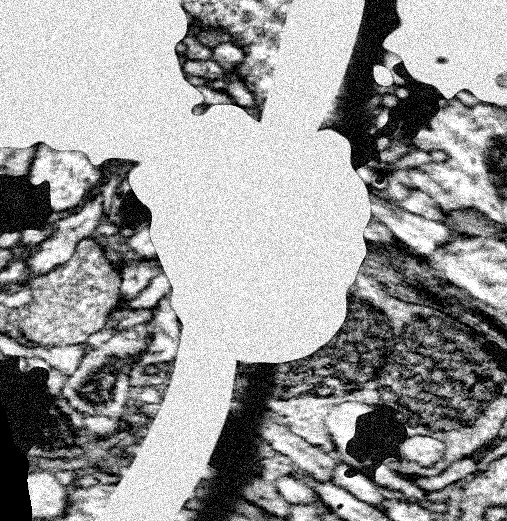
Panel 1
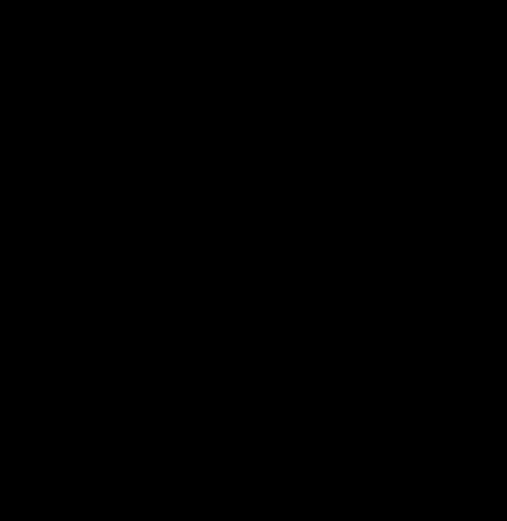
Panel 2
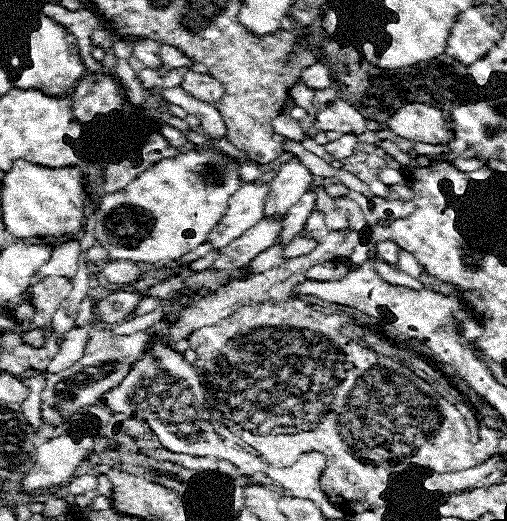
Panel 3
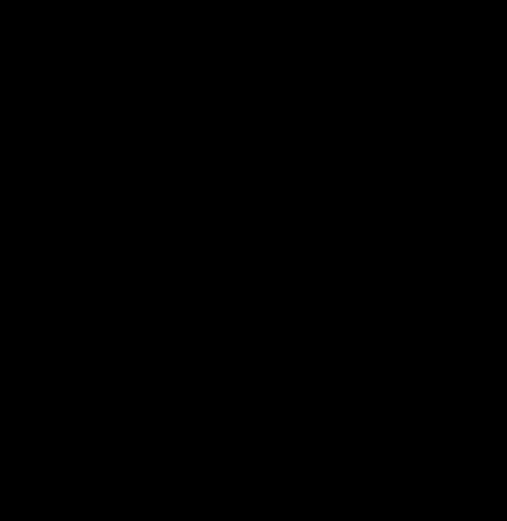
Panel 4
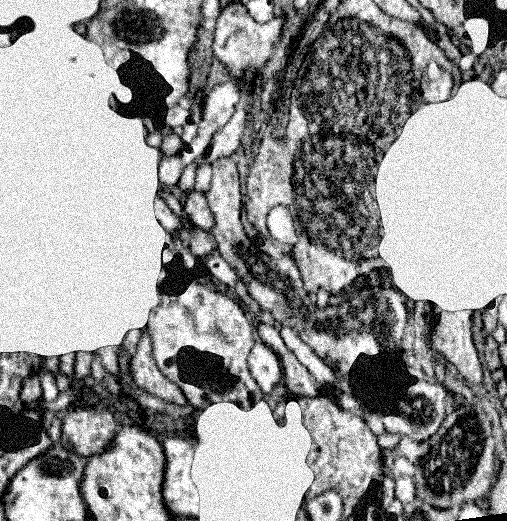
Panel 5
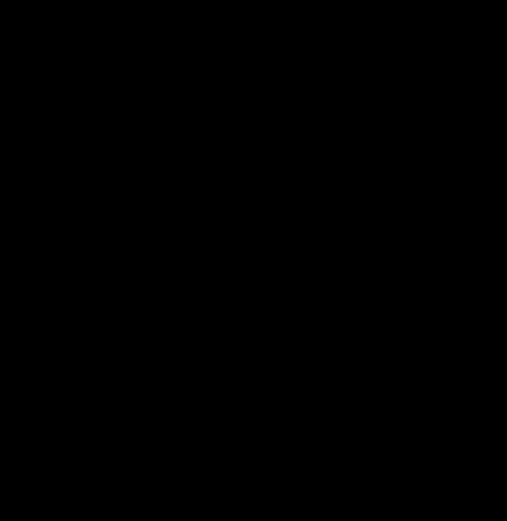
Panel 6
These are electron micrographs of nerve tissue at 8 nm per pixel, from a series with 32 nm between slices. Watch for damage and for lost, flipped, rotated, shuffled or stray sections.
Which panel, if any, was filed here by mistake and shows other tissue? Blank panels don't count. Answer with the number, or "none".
none

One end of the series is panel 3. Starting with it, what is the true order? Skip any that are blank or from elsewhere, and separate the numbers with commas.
3, 1, 5

